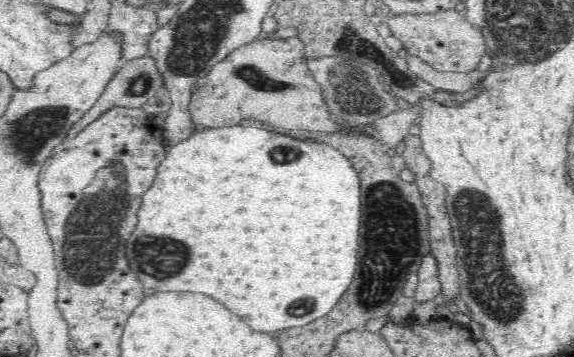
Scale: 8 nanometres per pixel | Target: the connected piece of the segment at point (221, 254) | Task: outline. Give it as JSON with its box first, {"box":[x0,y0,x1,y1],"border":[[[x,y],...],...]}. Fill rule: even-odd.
{"box":[123,125,359,333],"border":[[[218,125],[213,127],[203,126],[203,129],[197,129],[193,133],[189,133],[189,137],[183,137],[179,141],[165,144],[165,155],[163,159],[157,163],[155,167],[155,175],[149,183],[149,187],[141,193],[141,201],[139,201],[139,207],[135,211],[135,227],[133,231],[127,235],[125,243],[123,243],[123,255],[127,259],[127,265],[129,269],[137,275],[139,281],[142,283],[146,290],[149,289],[179,289],[179,291],[199,291],[199,293],[205,293],[213,299],[217,299],[223,307],[227,307],[231,313],[237,315],[241,321],[251,329],[257,331],[264,331],[267,333],[272,333],[267,331],[267,329],[281,329],[285,328],[287,325],[303,325],[303,323],[309,323],[314,319],[329,313],[328,310],[331,309],[329,305],[339,297],[339,293],[343,291],[343,287],[349,283],[351,279],[351,273],[353,273],[353,265],[355,265],[355,249],[357,249],[357,219],[359,219],[359,180],[351,164],[347,161],[347,158],[338,152],[333,147],[329,145],[323,145],[323,142],[315,143],[315,141],[301,141],[301,139],[293,139],[293,137],[287,137],[287,135],[279,135],[279,133],[271,133],[271,131],[265,131],[265,129],[259,129],[259,127],[249,127],[249,125]],[[293,303],[293,307],[297,303],[301,303],[297,307],[297,315],[289,315],[289,305]]]}

